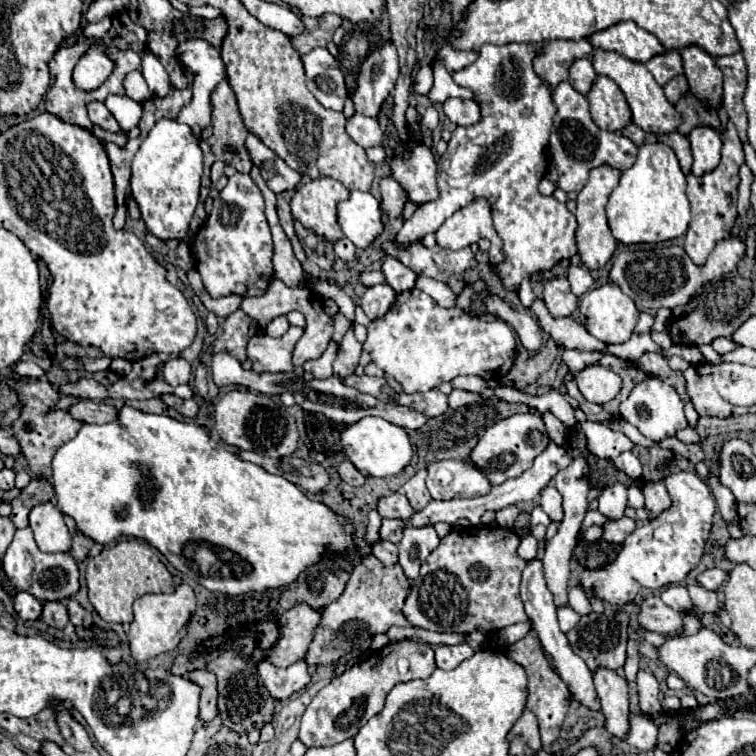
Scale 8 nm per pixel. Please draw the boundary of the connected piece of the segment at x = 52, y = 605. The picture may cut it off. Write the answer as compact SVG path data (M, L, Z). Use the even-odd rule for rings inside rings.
M44 602L44 610L42 610L42 620L48 626L54 628L64 628L68 622L68 610L62 602Z

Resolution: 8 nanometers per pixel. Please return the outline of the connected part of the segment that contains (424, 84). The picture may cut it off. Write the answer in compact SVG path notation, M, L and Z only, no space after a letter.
M422 64L416 78L414 78L414 92L416 94L428 94L432 88L432 66Z

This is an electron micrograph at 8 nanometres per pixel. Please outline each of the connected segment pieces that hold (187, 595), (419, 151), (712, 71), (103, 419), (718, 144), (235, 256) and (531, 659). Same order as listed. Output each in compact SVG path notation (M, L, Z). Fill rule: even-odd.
M188 584L176 586L172 594L144 594L134 602L134 620L130 624L128 642L130 652L136 658L136 662L144 662L154 658L156 654L170 652L178 646L178 642L186 634L186 624L196 610L196 598L194 590Z
M418 144L416 148L412 148L412 156L408 160L392 158L390 168L392 176L404 186L412 202L424 204L438 198L436 156L426 144Z
M686 46L678 50L684 64L684 74L688 78L690 90L700 96L702 102L718 108L722 98L722 72L716 60L700 46Z
M80 400L72 404L66 410L74 420L86 422L86 424L106 424L108 420L116 420L116 408L106 402L94 402L94 400Z
M694 128L688 134L690 146L692 146L692 174L702 176L706 172L712 172L720 164L720 150L722 150L722 138L720 132L714 128Z
M236 172L224 190L220 190L220 204L214 204L204 230L196 232L192 240L192 256L196 270L202 276L204 288L212 298L226 294L260 296L272 280L272 236L264 216L264 198L250 174Z
M530 630L522 640L514 642L514 644L500 646L500 650L506 654L506 658L510 658L512 662L520 664L526 670L526 676L528 676L528 700L526 700L526 708L532 710L538 716L542 744L552 744L558 738L560 726L562 726L564 716L568 712L568 706L572 702L566 684L556 676L556 672L550 668L548 660L544 658L540 642L536 638L536 630Z

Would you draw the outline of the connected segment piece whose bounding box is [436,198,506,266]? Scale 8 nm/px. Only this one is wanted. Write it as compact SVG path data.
M476 198L468 206L454 212L438 230L436 240L438 246L460 250L470 244L476 244L480 238L488 238L492 242L490 248L490 264L502 264L506 260L502 252L502 240L492 224L492 204L486 198Z

